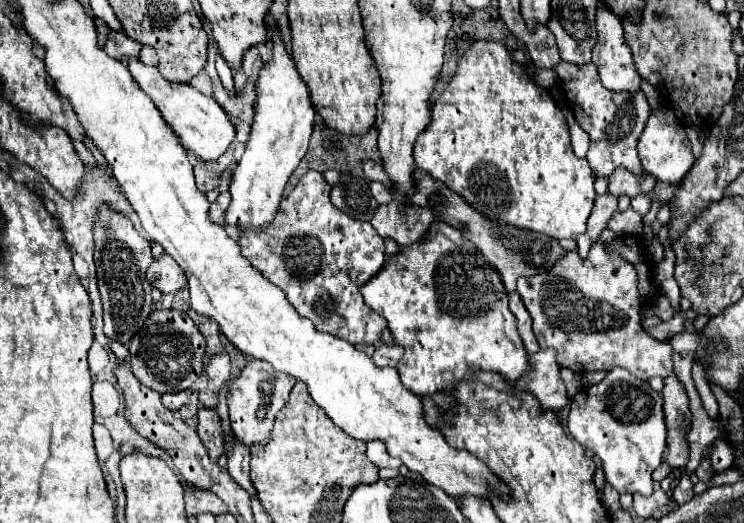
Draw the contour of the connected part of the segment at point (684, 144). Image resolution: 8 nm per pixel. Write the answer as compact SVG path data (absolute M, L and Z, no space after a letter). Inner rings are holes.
M653 109L649 115L649 121L639 137L639 157L643 169L653 175L655 179L671 185L679 185L683 181L683 175L687 175L689 167L693 167L695 157L691 153L689 139L685 135L685 127L675 119L675 115L669 109Z

